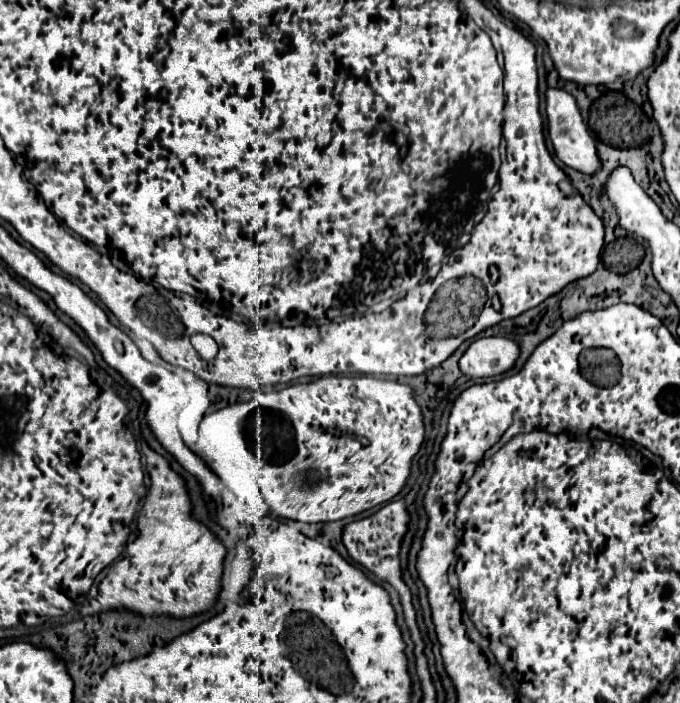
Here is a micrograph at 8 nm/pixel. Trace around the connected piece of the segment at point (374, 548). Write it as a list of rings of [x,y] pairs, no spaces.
[[[389,502],[383,508],[379,508],[375,514],[355,520],[343,528],[343,544],[351,556],[353,562],[365,566],[369,572],[373,572],[379,580],[385,580],[389,584],[395,584],[397,578],[401,578],[399,568],[399,544],[407,530],[409,514],[405,510],[403,502]]]

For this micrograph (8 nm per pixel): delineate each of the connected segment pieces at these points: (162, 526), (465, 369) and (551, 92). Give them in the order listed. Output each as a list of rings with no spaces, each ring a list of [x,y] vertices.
[[[151,450],[143,456],[151,486],[145,500],[141,500],[137,534],[127,542],[123,556],[105,570],[99,594],[87,602],[85,614],[125,608],[145,616],[169,614],[183,618],[209,610],[221,590],[225,546],[191,516],[183,478],[171,470],[169,462]]]
[[[501,336],[475,340],[459,360],[461,374],[469,378],[487,378],[507,372],[519,354],[517,342]]]
[[[549,88],[545,92],[545,112],[547,112],[547,128],[549,128],[549,138],[551,138],[551,144],[555,148],[555,154],[557,158],[579,170],[579,172],[585,172],[585,174],[593,174],[599,170],[599,158],[597,158],[597,150],[595,150],[595,140],[593,136],[587,132],[587,126],[581,118],[581,112],[577,108],[577,102],[575,98],[565,92],[565,90],[559,90],[559,88]]]

